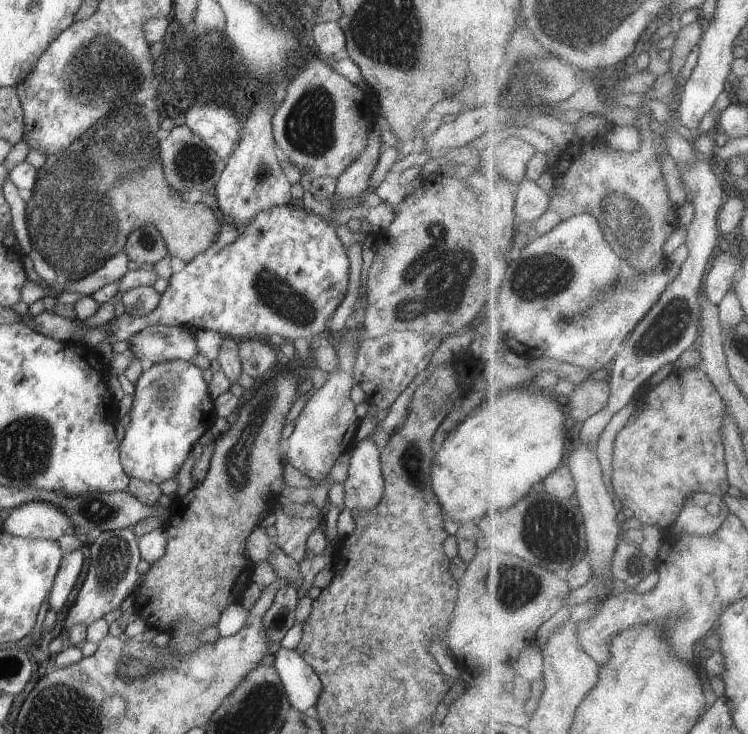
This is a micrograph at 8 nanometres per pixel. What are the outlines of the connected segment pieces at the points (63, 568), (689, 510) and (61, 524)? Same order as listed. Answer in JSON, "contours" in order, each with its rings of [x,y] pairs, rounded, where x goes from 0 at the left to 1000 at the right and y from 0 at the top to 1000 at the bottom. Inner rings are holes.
{"contours":[[[[108,748],[87,753],[84,757],[64,815],[67,830],[75,835],[87,826],[91,809],[102,798],[102,790],[110,779],[110,768],[112,768],[112,757]]],[[[930,672],[918,684],[913,699],[905,708],[905,714],[894,726],[908,729],[955,729],[964,721],[977,699],[973,687],[965,681],[963,674],[952,672]],[[960,684],[965,689],[965,698],[955,703],[947,695],[947,687]]],[[[40,683],[20,689],[4,711],[3,722],[23,732],[74,737],[86,728],[107,729],[87,698],[61,683]]]]}

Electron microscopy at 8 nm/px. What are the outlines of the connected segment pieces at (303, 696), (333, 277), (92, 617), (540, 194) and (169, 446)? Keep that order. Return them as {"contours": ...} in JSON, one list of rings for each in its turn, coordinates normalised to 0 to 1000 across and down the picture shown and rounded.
{"contours":[[[[372,881],[360,901],[372,917],[385,956],[402,971],[421,962],[429,944],[429,926],[397,884]]],[[[390,277],[365,281],[353,289],[346,289],[332,308],[321,315],[313,330],[286,346],[277,347],[274,343],[263,346],[249,358],[245,368],[233,372],[226,380],[222,395],[215,401],[211,417],[202,426],[186,432],[167,425],[138,443],[110,447],[103,443],[100,435],[88,433],[72,424],[60,422],[48,431],[33,426],[28,428],[27,433],[32,441],[72,463],[102,466],[124,475],[128,475],[134,466],[151,470],[158,463],[172,463],[183,452],[206,443],[289,451],[297,459],[307,459],[318,466],[326,462],[358,465],[358,460],[366,455],[389,463],[408,460],[416,465],[437,447],[439,435],[460,407],[465,392],[464,341],[455,330],[449,312],[468,298],[488,298],[492,289],[492,282],[485,277],[455,287],[447,286],[444,302],[432,300],[406,283],[398,286],[390,281]]],[[[171,721],[139,723],[127,738],[120,743],[120,771],[112,787],[112,796],[91,830],[87,850],[83,856],[92,860],[98,853],[115,851],[116,856],[131,843],[136,843],[143,834],[158,828],[184,801],[194,783],[184,781],[182,772],[189,762],[186,744],[182,741],[179,725]]],[[[701,244],[691,253],[691,294],[698,301],[715,301],[733,289],[738,266],[719,248]]],[[[233,489],[202,499],[179,522],[174,574],[159,605],[160,629],[175,653],[213,661],[235,650],[254,613],[281,586],[290,563],[270,508],[257,493]]]]}

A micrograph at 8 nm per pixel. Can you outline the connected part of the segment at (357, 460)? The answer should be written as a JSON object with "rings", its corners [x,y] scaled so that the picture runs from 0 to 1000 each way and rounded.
{"rings":[[[495,591],[469,613],[467,644],[460,654],[461,692],[495,695],[511,678],[515,654],[508,617]]]}

